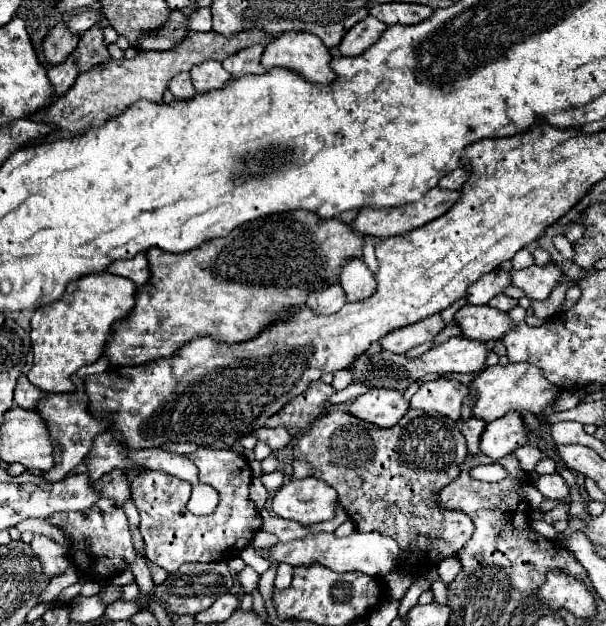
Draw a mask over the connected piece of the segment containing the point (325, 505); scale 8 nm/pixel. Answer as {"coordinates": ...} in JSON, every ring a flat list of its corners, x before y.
{"coordinates":[[316,477,290,481,280,487,272,501,272,511,284,519,312,525,336,517,338,493]]}

